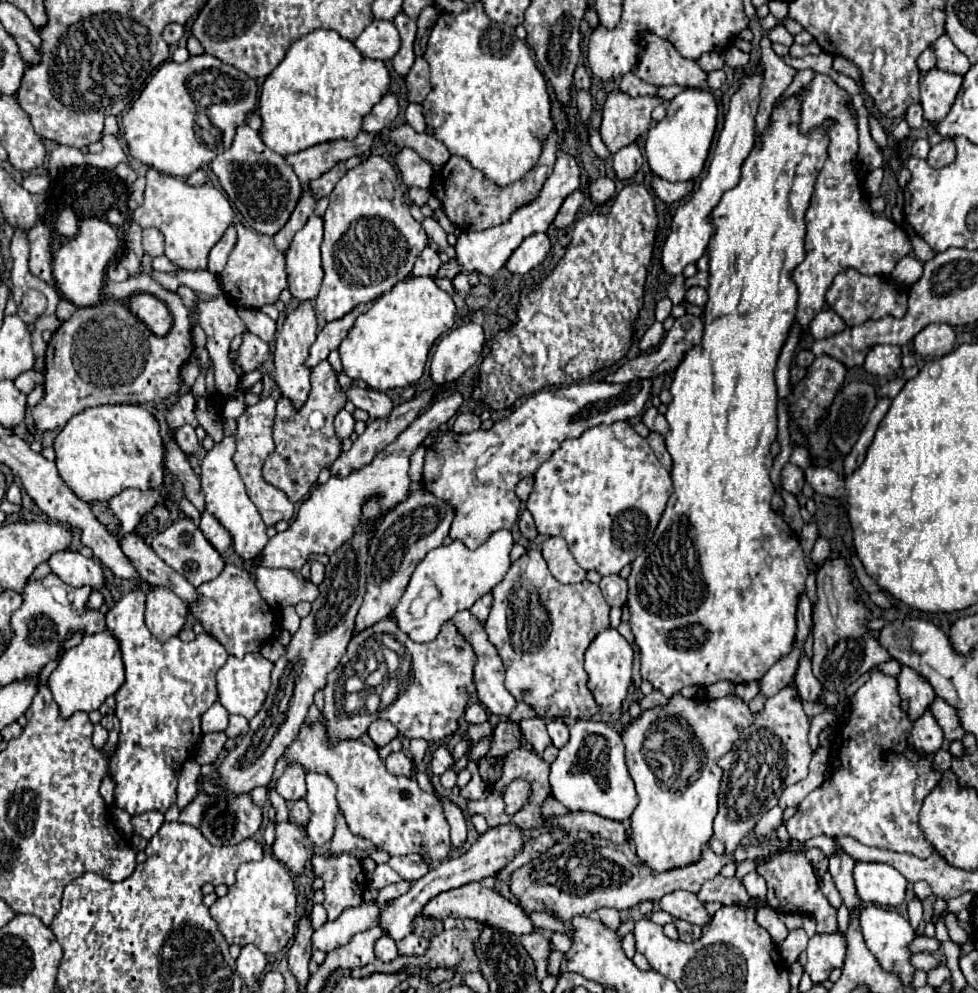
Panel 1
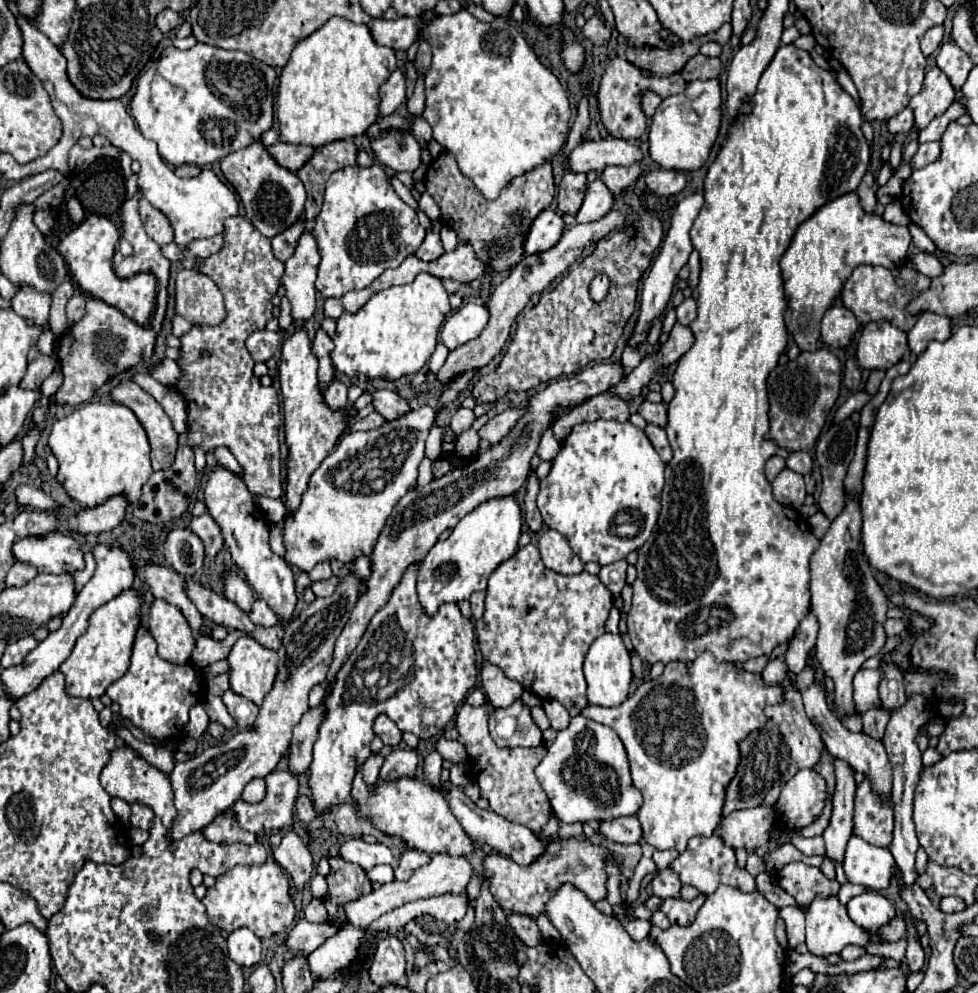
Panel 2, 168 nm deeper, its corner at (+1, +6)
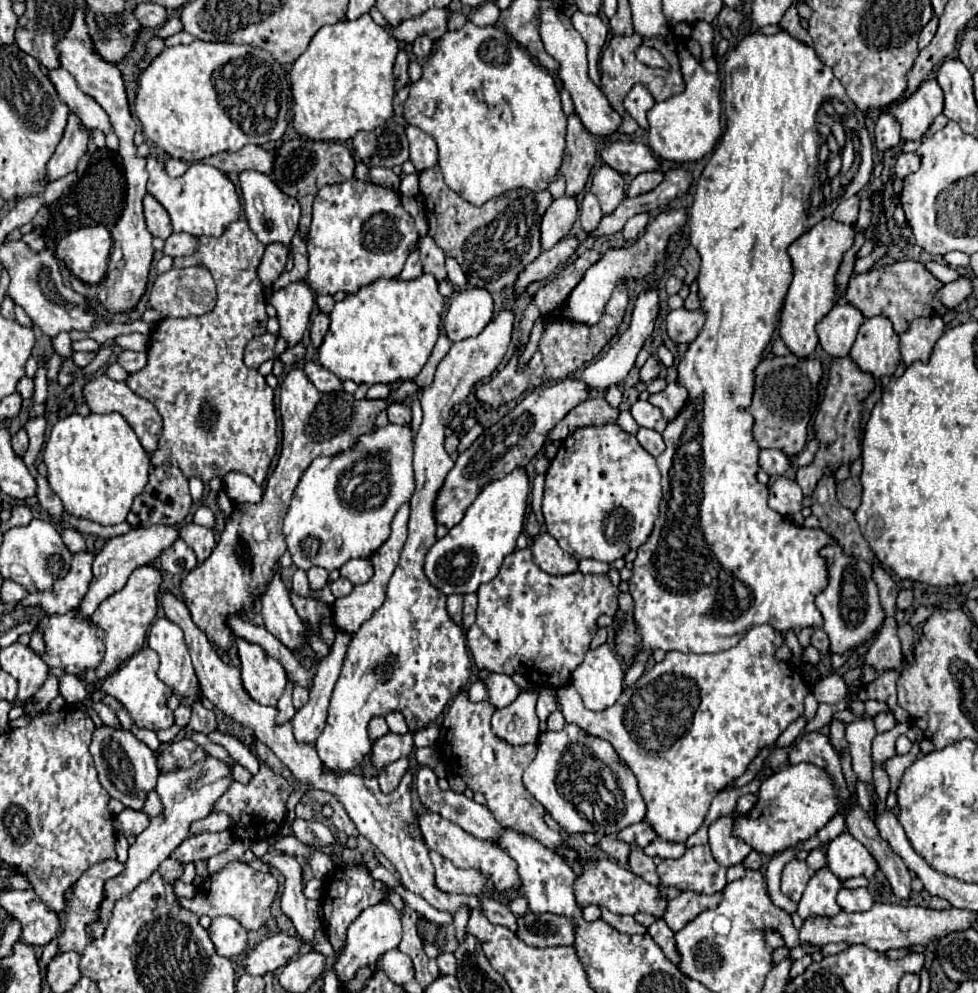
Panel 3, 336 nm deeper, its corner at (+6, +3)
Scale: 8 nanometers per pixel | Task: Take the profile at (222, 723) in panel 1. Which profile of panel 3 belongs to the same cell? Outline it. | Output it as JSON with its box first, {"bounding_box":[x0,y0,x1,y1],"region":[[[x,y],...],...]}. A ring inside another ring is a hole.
{"bounding_box":[174,705,192,729],"region":[[[180,705],[180,707],[174,711],[176,725],[184,729],[184,727],[190,723],[190,715],[192,715],[192,709],[190,709],[190,705]]]}

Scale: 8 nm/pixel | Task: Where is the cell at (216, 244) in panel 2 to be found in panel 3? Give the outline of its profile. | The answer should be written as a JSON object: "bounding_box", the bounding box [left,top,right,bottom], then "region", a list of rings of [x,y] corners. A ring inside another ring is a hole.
{"bounding_box":[164,233,198,257],"region":[[[172,233],[166,239],[164,255],[170,257],[182,257],[182,255],[192,255],[198,249],[198,239],[190,233]]]}

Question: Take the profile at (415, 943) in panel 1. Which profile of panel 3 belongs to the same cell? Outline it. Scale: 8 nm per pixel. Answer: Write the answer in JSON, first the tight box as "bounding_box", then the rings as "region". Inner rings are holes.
{"bounding_box":[436,953,456,975],"region":[[[440,953],[438,957],[436,957],[436,961],[438,961],[438,967],[440,967],[440,973],[442,975],[454,975],[456,973],[456,959],[454,959],[454,955],[452,953]]]}

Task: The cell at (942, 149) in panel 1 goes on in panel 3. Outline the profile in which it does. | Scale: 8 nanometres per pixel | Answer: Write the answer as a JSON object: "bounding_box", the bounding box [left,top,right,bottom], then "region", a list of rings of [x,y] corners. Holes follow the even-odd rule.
{"bounding_box":[894,153,920,179],"region":[[[902,153],[896,161],[896,167],[894,167],[898,179],[904,179],[918,169],[920,169],[920,157],[916,153]]]}

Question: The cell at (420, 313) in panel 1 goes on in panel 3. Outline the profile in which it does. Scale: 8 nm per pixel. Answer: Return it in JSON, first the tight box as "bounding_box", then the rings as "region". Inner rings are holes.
{"bounding_box":[318,273,444,385],"region":[[[424,273],[412,281],[390,281],[378,279],[368,287],[362,287],[356,295],[348,295],[344,301],[336,303],[330,313],[330,331],[318,349],[320,363],[332,371],[338,379],[352,379],[356,385],[374,383],[396,383],[414,379],[426,365],[440,331],[440,313],[444,311],[444,297],[438,293],[438,281]]]}

